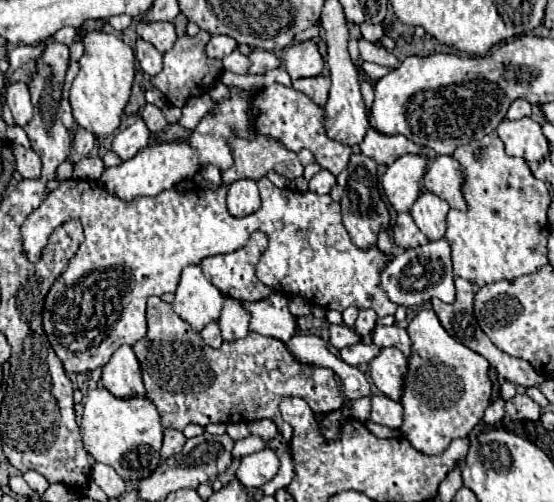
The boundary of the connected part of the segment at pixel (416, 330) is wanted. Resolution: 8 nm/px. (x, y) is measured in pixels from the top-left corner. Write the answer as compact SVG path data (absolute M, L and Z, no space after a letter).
M420 310L408 324L412 356L400 404L404 406L402 436L424 454L442 454L452 440L466 438L482 420L488 404L492 382L488 378L488 360L456 342L440 324L434 310Z

